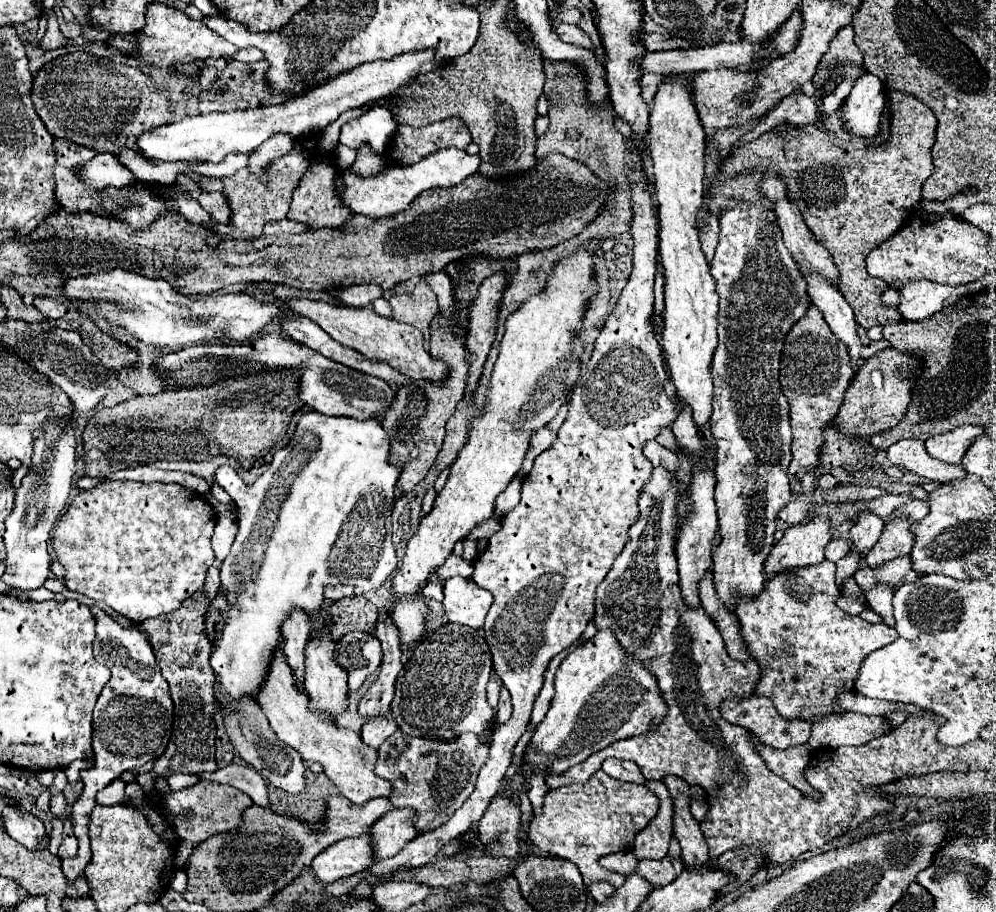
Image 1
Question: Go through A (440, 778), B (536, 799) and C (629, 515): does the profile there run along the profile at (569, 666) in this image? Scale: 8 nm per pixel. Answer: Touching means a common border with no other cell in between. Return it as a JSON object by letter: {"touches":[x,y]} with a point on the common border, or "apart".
{"A":"apart","B":{"touches":[533,774]},"C":{"touches":[505,781]}}

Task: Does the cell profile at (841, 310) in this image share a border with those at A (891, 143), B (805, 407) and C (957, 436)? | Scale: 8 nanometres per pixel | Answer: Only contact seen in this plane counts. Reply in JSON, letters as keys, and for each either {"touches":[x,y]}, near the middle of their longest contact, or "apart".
{"A":{"touches":[848,303]},"B":{"touches":[835,335]},"C":"apart"}

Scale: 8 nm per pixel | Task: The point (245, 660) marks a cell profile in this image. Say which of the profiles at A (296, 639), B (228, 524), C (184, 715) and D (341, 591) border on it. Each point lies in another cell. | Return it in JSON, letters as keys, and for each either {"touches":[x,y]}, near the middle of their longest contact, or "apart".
{"A":{"touches":[283,622]},"B":{"touches":[233,541]},"C":{"touches":[210,666]},"D":{"touches":[335,585]}}

